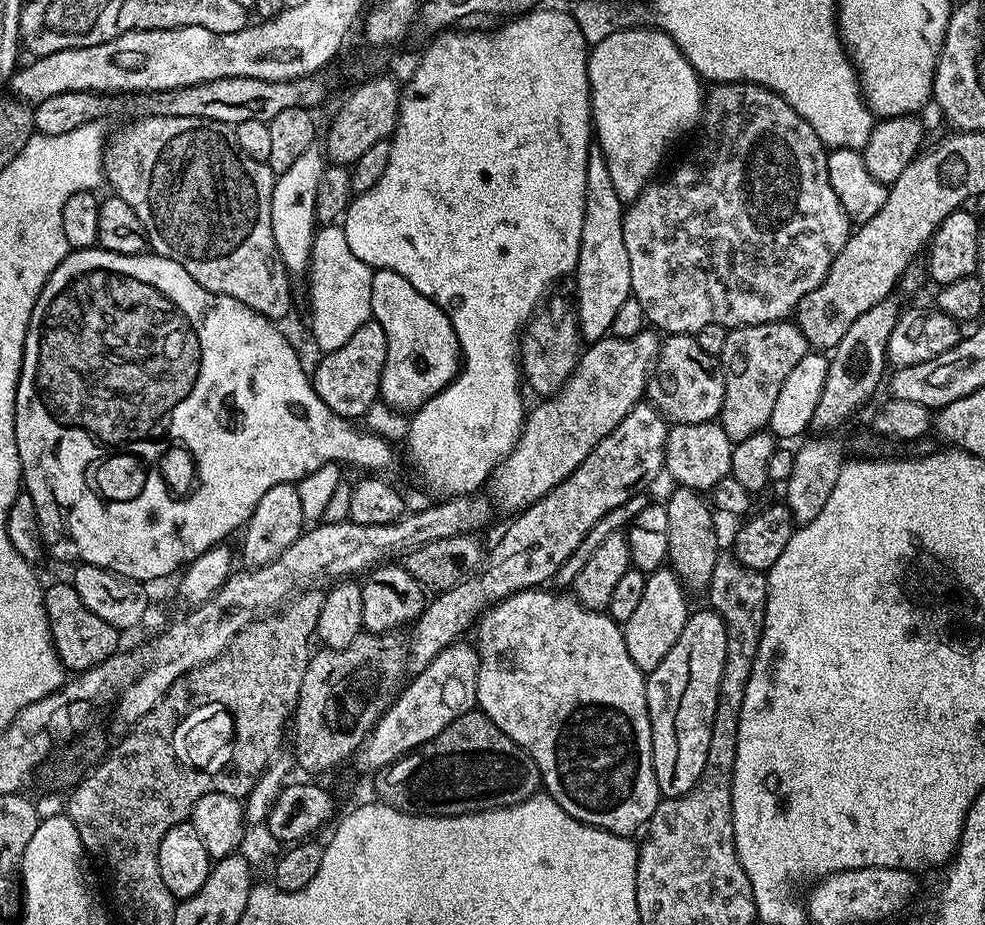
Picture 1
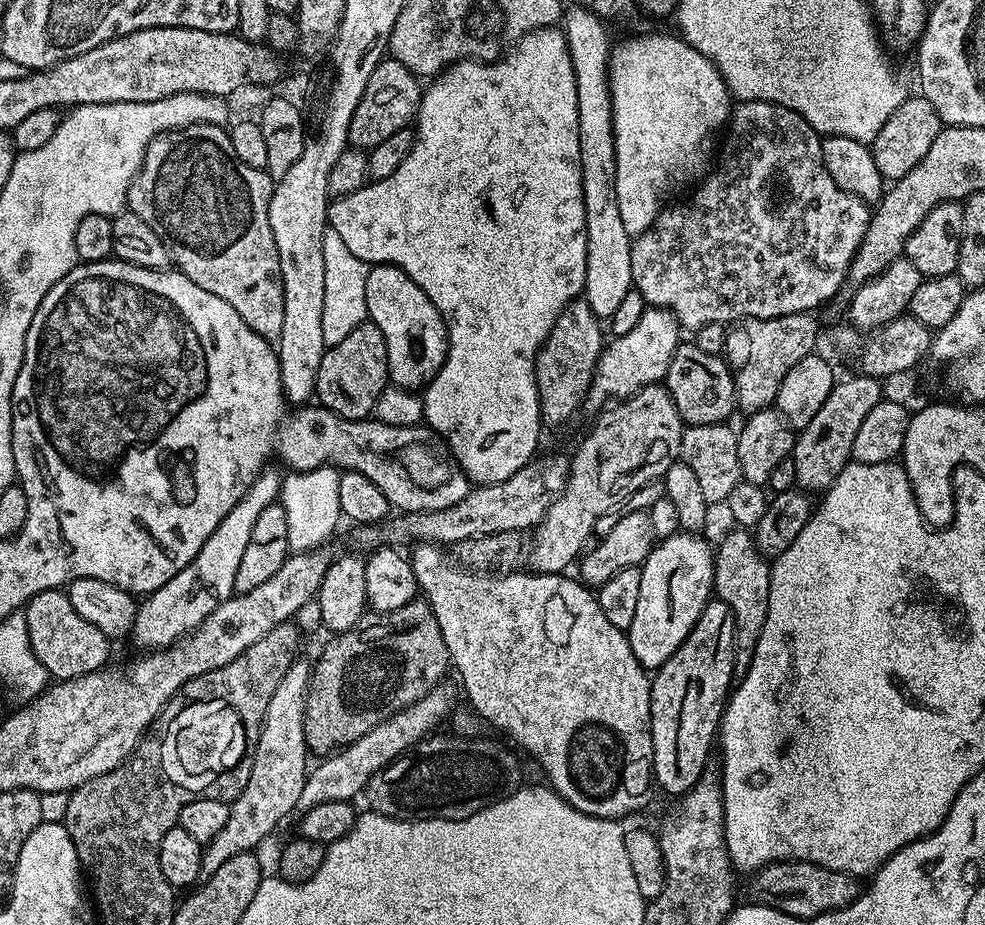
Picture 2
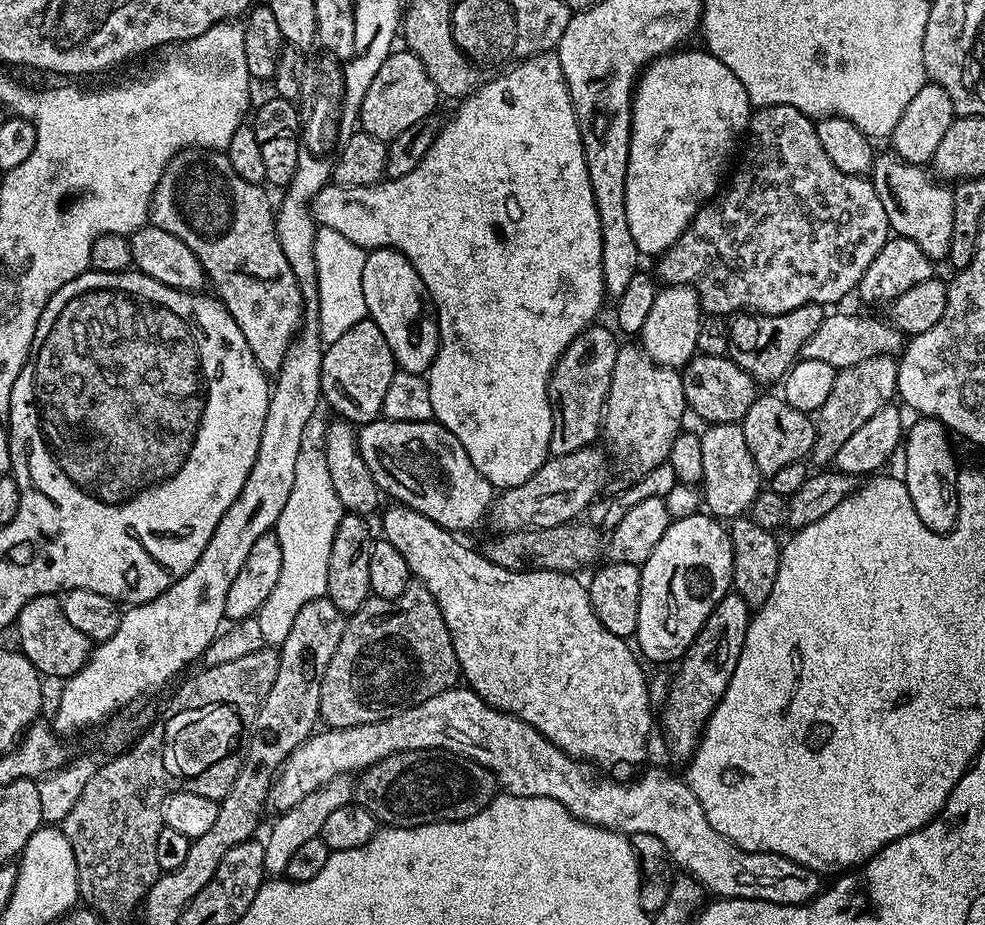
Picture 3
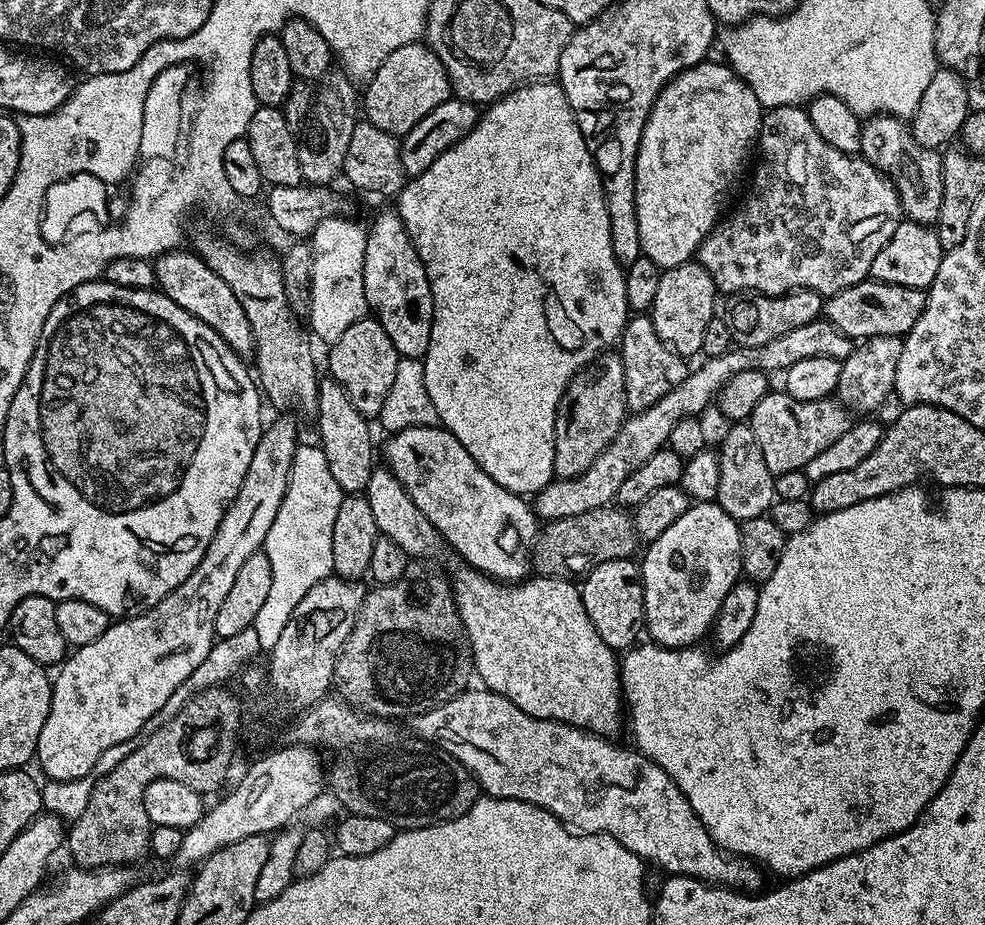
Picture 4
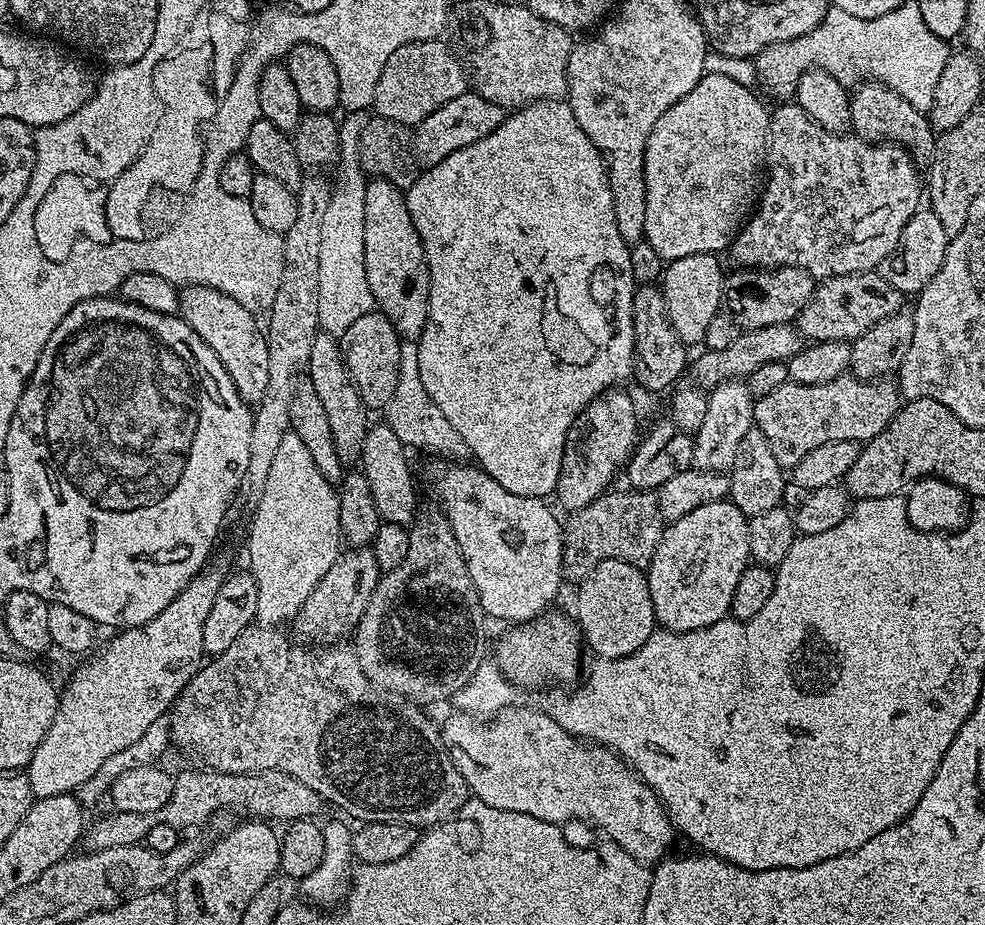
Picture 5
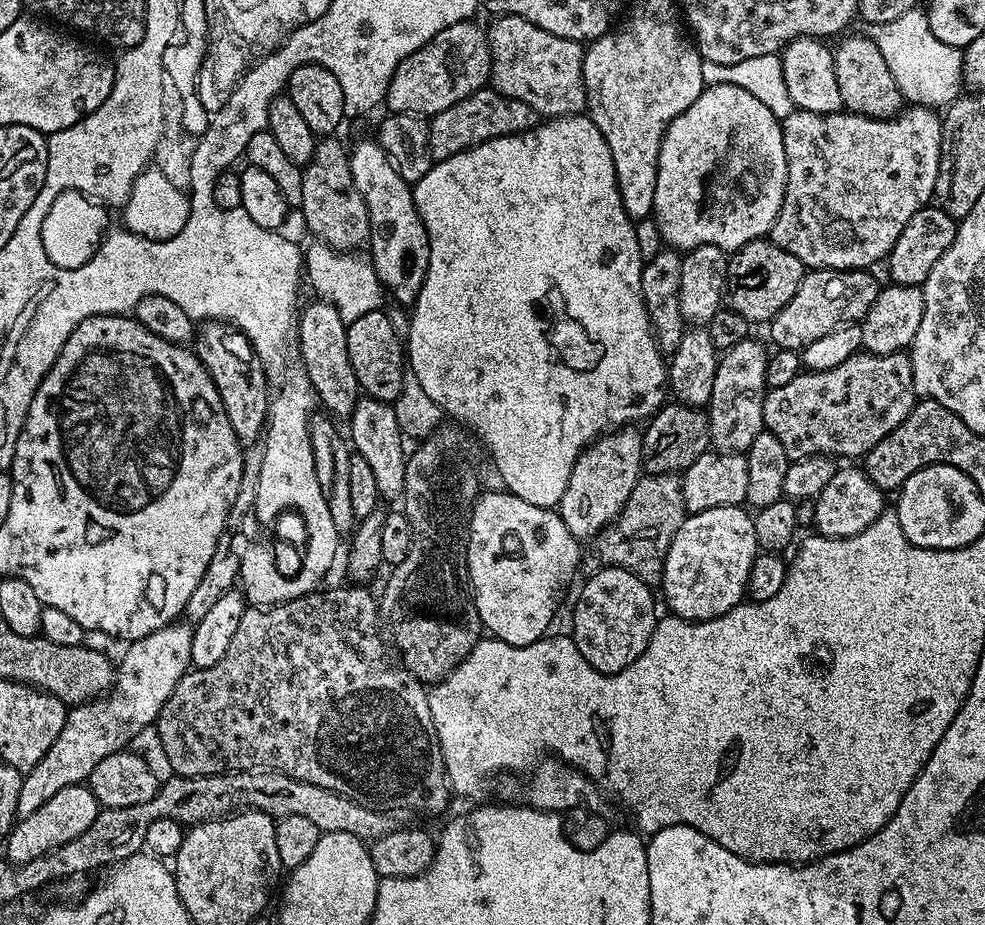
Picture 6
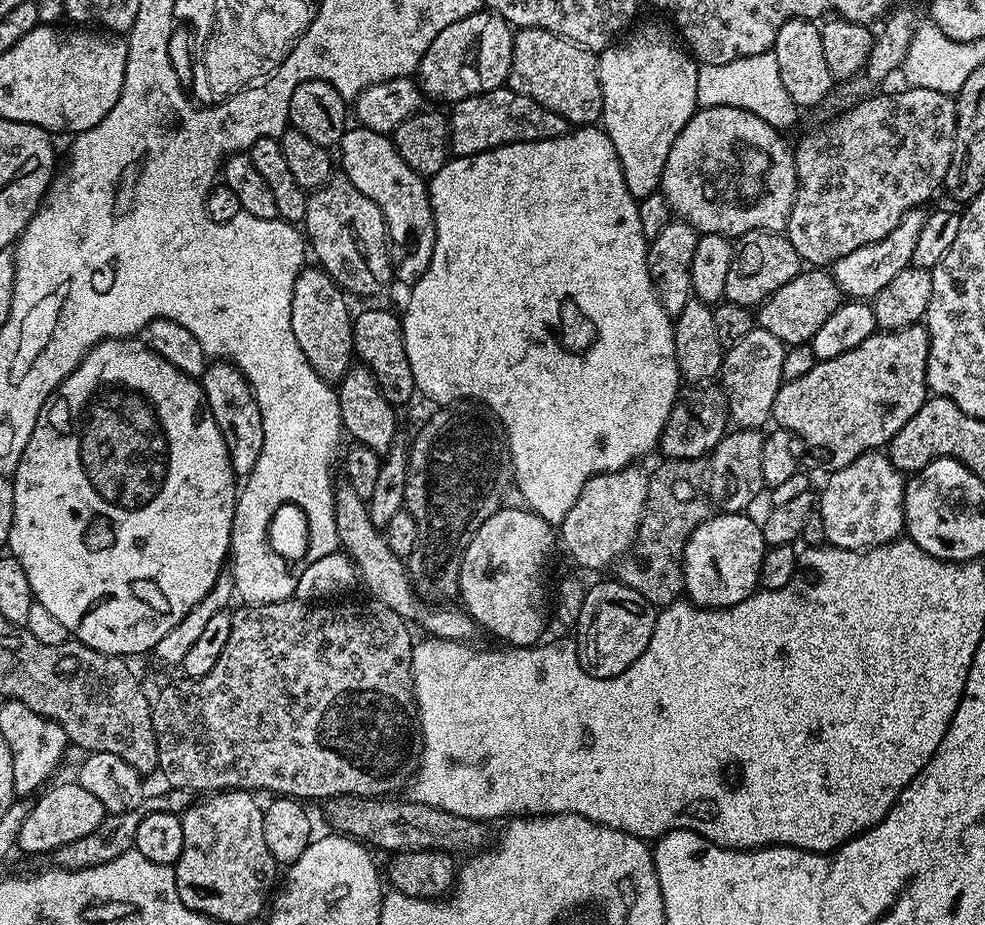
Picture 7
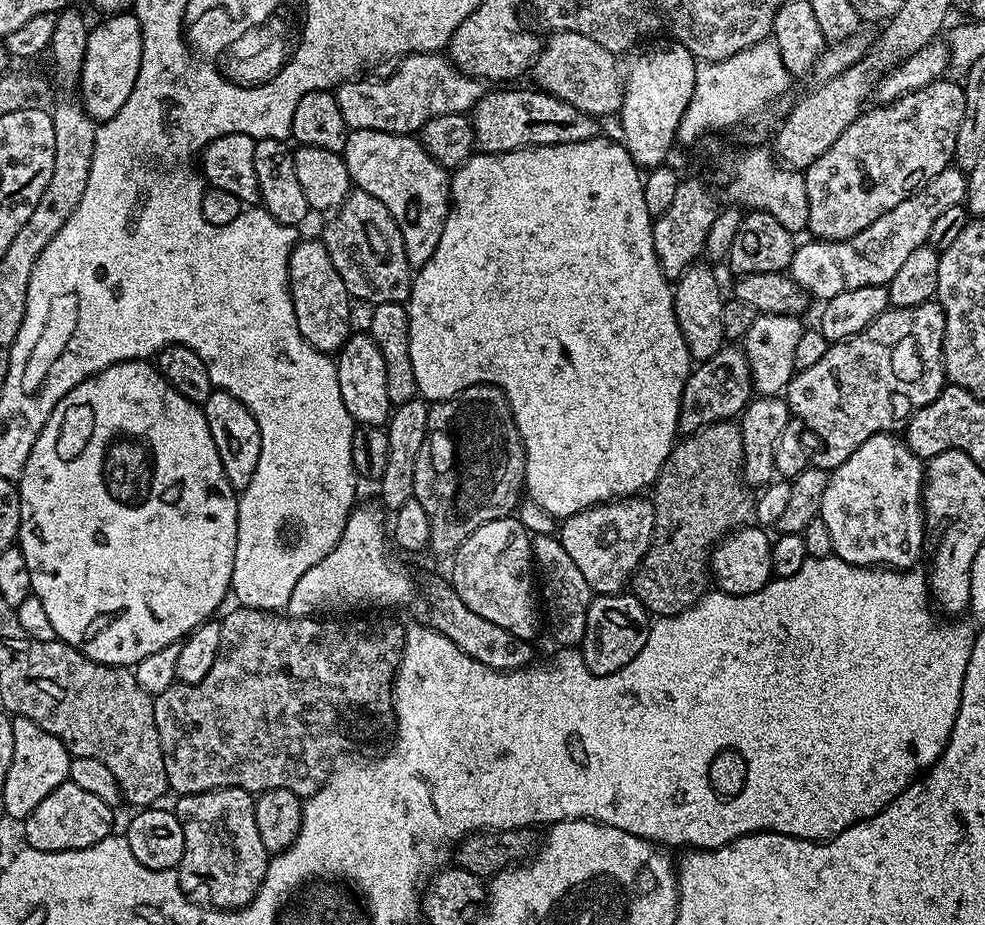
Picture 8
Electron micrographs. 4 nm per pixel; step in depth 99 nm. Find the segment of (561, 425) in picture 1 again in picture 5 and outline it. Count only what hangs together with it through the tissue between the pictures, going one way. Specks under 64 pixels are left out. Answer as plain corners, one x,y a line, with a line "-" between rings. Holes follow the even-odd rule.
708,252
689,254
677,260
667,261
662,277
662,287
666,298
666,314
670,318
670,326
674,326
678,338
686,346
699,345
703,341
706,329
710,327
710,321
714,319
714,314
721,311
726,272
720,269
719,259
721,257
717,253

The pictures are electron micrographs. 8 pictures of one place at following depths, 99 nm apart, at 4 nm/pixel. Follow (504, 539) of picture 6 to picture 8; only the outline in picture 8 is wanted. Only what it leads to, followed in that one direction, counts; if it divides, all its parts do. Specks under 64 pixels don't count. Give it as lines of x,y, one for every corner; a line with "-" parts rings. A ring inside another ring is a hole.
505,518
486,522
486,526
478,526
466,542
451,557
452,576
450,583
456,589
458,598
479,614
494,622
494,626
502,626
502,630
510,630
518,638
529,642
535,641
535,636
542,632
542,616
538,611
538,596
534,591
534,561
532,558
532,536
516,518

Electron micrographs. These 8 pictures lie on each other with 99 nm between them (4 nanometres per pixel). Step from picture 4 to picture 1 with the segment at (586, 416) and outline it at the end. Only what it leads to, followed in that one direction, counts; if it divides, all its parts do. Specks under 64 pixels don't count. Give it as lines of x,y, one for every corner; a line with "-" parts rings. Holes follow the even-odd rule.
556,296
550,300
525,323
518,340
518,363
523,379
526,382
528,379
529,386
540,398
555,396
563,388
580,361
582,351
580,323
576,317
575,303
564,296

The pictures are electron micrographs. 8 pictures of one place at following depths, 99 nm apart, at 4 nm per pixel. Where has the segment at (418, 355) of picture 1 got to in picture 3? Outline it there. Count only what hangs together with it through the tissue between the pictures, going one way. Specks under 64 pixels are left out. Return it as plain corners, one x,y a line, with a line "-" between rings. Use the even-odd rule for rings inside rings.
393,248
371,249
365,255
362,266
362,298
366,298
368,316
378,326
378,330
386,334
386,342
390,342
397,369
401,372
427,373
440,349
440,327
436,325
436,314
422,278
418,278
418,270
414,270
412,263

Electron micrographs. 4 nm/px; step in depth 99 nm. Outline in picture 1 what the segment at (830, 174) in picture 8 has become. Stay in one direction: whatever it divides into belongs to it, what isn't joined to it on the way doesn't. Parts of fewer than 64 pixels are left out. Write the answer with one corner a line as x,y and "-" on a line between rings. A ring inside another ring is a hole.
713,83
703,97
699,130
704,135
704,141
696,152
697,164
680,164
673,170
669,180
649,182
640,196
625,207
622,238
626,242
626,254
630,254
632,296
642,302
645,321
664,334
694,334
702,330
702,326
711,324
721,324
731,330
746,324
769,324
791,317
801,298
810,294
810,290
814,290
827,278
834,258
838,258
850,235
846,210
842,210
842,202
838,202
834,186
830,186
830,174
826,170
828,152
824,143
818,134
814,134
814,130
810,130
810,122
801,118
777,92
757,84

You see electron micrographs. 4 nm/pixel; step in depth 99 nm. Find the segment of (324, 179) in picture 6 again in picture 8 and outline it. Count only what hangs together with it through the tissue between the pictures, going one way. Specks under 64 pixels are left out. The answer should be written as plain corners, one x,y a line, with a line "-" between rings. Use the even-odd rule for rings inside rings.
352,190
329,220
322,239
353,301
365,300
368,306
404,304
412,295
414,269
408,263
402,234
390,210
374,194

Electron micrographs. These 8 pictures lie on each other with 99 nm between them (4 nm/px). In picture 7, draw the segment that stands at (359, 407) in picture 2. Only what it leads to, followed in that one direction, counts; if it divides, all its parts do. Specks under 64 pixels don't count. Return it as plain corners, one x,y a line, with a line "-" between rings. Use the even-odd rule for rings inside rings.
368,308
361,316
357,315
352,322
352,347
359,363
369,368
382,390
382,394
393,406
408,404
418,392
414,382
414,370
410,358
406,358
404,325
401,317
384,308

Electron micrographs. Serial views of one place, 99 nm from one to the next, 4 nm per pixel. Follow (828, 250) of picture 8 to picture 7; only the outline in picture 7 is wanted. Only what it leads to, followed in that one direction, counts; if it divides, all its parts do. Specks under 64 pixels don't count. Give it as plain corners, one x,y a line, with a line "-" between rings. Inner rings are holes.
923,207
912,208
900,219
898,226
894,226
890,234
886,234
886,238
858,246
858,250
850,250
850,254
838,258
831,265
830,271
838,282
841,293
848,298
874,298
882,290
882,286
887,286
896,275
902,274
902,270
909,268
918,234
922,234
925,215

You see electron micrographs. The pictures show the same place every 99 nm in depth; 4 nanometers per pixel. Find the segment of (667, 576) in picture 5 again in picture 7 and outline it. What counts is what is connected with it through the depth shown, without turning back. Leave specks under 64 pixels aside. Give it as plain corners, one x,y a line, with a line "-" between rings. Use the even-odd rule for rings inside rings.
744,512
709,515
690,534
684,551
684,591
698,608
729,608
757,591
766,551
764,530

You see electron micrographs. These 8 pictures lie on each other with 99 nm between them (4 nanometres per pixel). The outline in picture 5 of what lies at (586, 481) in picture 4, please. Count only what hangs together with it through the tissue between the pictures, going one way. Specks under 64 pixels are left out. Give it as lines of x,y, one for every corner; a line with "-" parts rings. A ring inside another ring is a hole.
775,324
761,328
749,328
741,331
739,338
722,350
704,350
701,356
691,361
690,372
693,372
695,383
705,390
717,388
727,380
746,378
758,366
766,366
766,362
786,362
804,348
806,341
792,324

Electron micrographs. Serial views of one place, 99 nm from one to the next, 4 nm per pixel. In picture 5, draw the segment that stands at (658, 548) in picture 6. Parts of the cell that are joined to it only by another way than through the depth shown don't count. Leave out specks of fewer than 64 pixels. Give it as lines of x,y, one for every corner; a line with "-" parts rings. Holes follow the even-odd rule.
609,490
585,508
575,509
566,520
564,528
564,549
562,550
562,570
564,580
579,582
607,560
630,562
630,566
644,570
654,558
664,537
666,521
660,512
660,502
655,491
616,492

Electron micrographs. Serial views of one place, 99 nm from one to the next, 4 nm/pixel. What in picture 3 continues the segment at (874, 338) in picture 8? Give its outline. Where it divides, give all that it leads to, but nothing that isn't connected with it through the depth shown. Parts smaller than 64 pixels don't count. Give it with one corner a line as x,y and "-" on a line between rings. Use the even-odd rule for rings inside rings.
780,394
757,395
750,410
746,410
742,427
746,434
746,446
750,446
750,458
754,458
754,466
758,466
764,478
778,474
778,470
790,462
804,460
811,453
816,437
815,419
802,410
794,410
794,406
787,404

